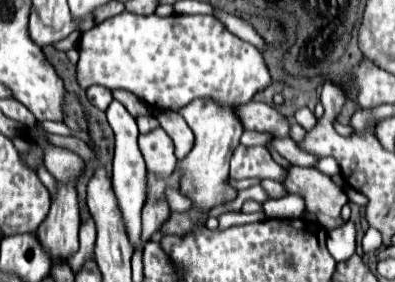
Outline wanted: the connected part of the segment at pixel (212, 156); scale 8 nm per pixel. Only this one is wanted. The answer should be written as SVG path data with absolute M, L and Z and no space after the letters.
M195 99L189 105L177 109L177 113L187 121L187 125L193 129L195 133L195 147L191 149L191 153L179 161L177 167L181 167L181 171L185 173L185 189L181 189L183 195L187 195L189 199L193 199L195 207L193 213L171 213L169 221L161 227L161 231L165 235L181 235L181 233L189 233L189 229L193 225L205 223L205 211L209 211L213 205L225 203L225 201L233 201L237 197L237 191L231 189L227 185L229 179L229 159L233 155L233 151L239 145L241 133L245 131L237 111L237 107L229 107L229 105L221 105L213 99Z

